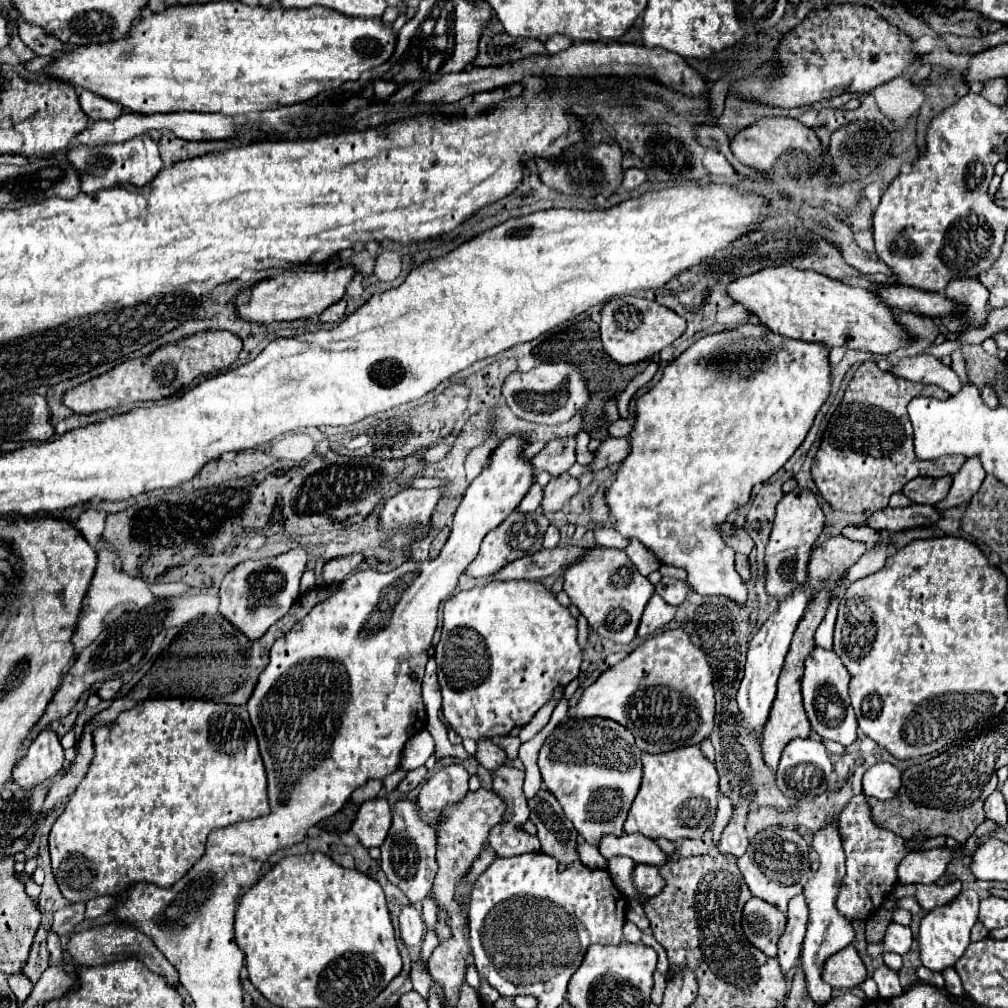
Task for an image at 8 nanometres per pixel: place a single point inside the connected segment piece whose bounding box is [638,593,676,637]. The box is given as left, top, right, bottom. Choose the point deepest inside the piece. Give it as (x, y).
(657, 613)

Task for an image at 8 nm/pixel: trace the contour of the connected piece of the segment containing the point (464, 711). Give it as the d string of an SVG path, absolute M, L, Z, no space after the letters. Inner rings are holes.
M488 581L484 585L478 585L470 591L460 591L454 597L450 597L444 605L444 627L442 627L442 637L434 649L434 659L438 663L438 681L442 689L442 715L446 723L462 737L462 739L482 739L482 737L496 737L496 735L508 735L514 727L524 727L526 723L532 721L536 711L544 707L552 695L554 689L566 687L570 681L574 681L580 673L582 665L582 649L578 645L578 629L576 629L576 617L558 603L556 595L548 591L542 583L538 581Z

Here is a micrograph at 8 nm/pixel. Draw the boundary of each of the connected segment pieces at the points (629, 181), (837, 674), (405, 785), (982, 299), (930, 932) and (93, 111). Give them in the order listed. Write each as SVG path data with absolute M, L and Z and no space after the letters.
M628 169L628 171L624 171L622 189L634 191L634 189L638 189L642 183L646 183L646 173L644 173L642 169Z
M816 647L804 663L802 695L804 695L804 709L810 719L810 725L822 739L838 741L846 747L856 741L856 733L858 733L858 721L848 697L848 681L850 681L850 673L834 651L824 651Z
M426 767L416 769L416 771L408 771L406 779L398 785L398 791L400 791L400 793L408 793L408 791L416 789L416 787L424 781L424 777L426 777Z
M950 279L946 287L946 297L954 301L964 301L966 313L962 319L972 323L986 323L988 317L988 289L978 279Z
M966 889L950 905L936 907L930 913L926 913L926 917L922 917L918 943L920 959L926 969L942 973L948 967L954 967L954 963L964 955L964 951L970 945L970 929L978 919L978 905L980 905L978 895L972 889Z
M80 89L80 107L92 121L100 121L100 119L112 121L122 115L122 105L108 101L88 89Z

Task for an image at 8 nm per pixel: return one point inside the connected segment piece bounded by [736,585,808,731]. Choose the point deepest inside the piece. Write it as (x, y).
(767, 651)

